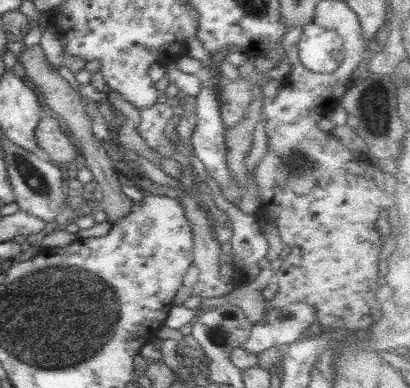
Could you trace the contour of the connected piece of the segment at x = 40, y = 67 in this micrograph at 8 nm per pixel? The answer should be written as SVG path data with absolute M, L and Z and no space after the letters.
M40 45L25 46L16 60L24 67L27 78L34 82L42 92L43 103L46 103L58 115L57 119L65 124L65 127L68 127L69 137L77 147L78 153L84 156L86 167L94 174L94 181L98 183L98 189L104 195L101 203L102 209L107 215L106 220L113 224L117 219L128 215L135 202L123 194L119 173L114 168L102 143L92 133L91 117L84 111L81 94L76 92L59 70L48 62L48 58L43 54Z

